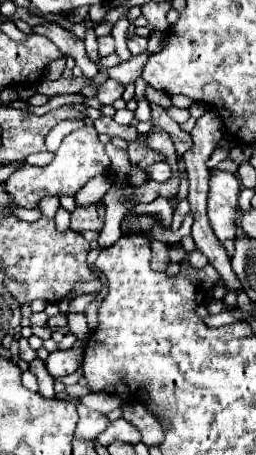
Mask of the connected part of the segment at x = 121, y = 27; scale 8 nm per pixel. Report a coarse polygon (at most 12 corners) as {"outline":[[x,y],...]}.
{"outline":[[126,17],[114,25],[112,37],[116,39],[116,53],[124,61],[132,57],[126,47],[130,29]]}

